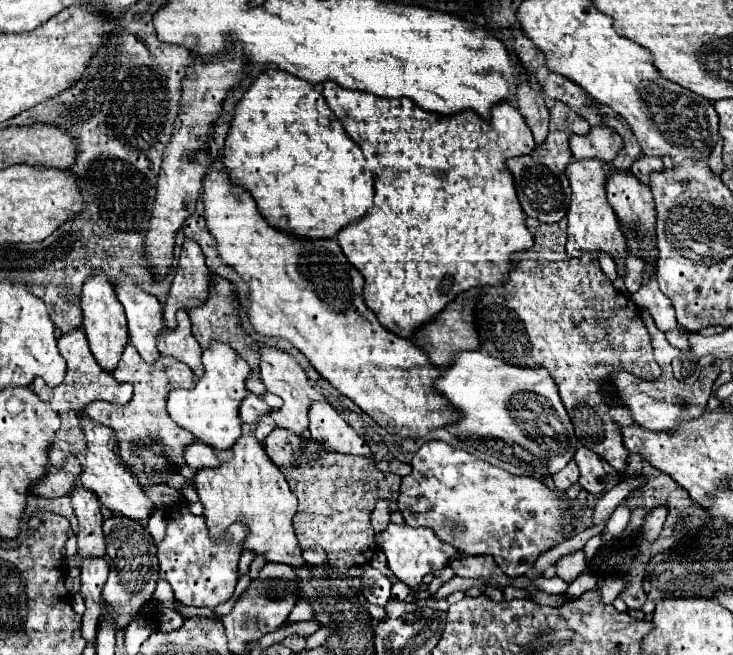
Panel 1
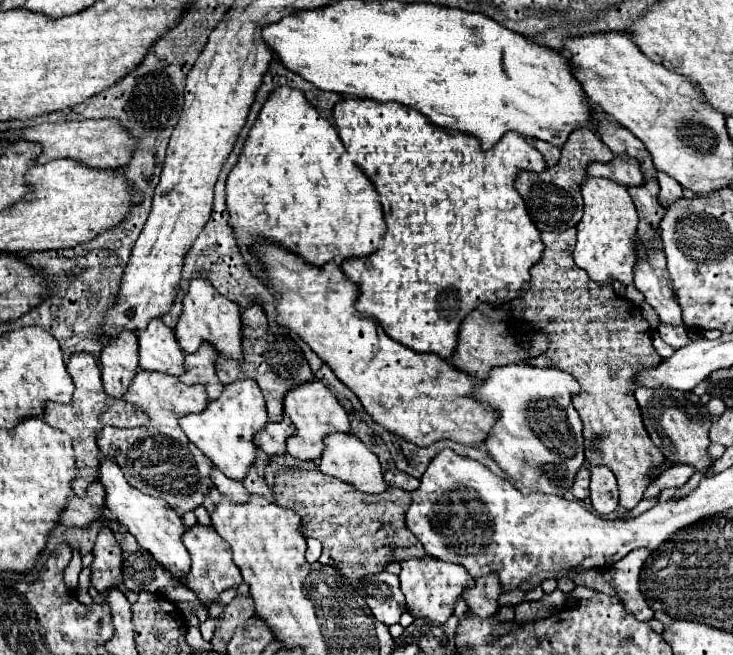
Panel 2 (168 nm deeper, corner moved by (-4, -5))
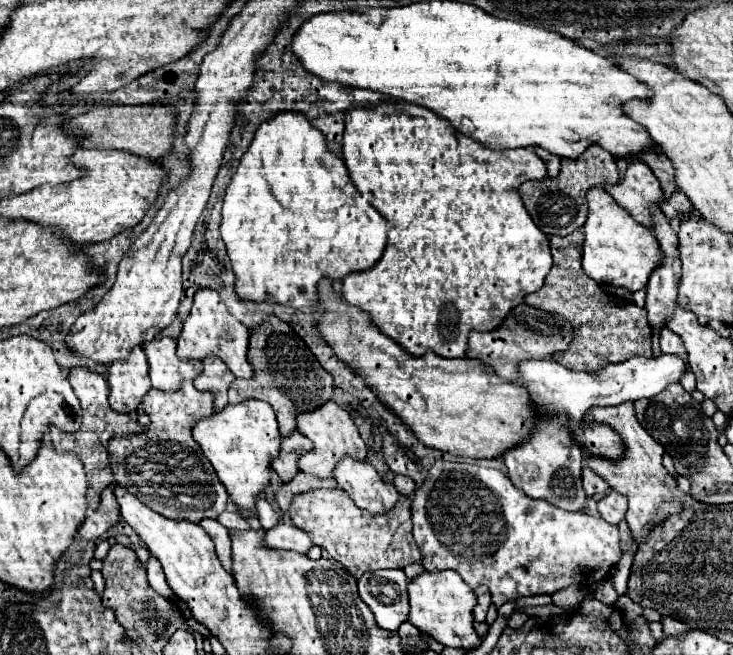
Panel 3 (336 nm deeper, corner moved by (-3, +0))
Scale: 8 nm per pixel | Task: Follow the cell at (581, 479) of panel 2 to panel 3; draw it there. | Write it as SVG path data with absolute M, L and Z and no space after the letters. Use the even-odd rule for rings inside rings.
M584 467L584 471L582 471L582 483L584 483L584 491L586 491L588 497L592 497L596 493L604 493L604 491L610 489L606 485L606 481L602 481L590 467Z

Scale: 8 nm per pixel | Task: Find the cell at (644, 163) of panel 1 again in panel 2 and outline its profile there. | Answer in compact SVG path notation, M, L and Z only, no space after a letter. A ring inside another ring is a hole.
M657 172L657 182L659 182L659 204L667 206L671 202L675 202L677 198L683 196L683 188L677 180L673 180L671 176L667 176L665 172Z

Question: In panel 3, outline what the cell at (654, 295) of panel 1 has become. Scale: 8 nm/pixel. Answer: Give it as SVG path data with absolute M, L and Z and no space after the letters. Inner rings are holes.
M664 329L660 333L660 349L662 349L662 353L670 353L670 355L686 355L682 339L678 335L670 333L668 329Z

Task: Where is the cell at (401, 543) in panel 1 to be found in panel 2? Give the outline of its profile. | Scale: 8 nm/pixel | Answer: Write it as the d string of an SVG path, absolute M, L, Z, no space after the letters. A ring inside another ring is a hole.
M423 556L423 558L407 558L401 560L401 592L405 594L407 606L413 616L425 616L437 624L445 622L453 614L453 604L461 596L463 588L473 586L475 580L469 576L469 572L463 566L435 560L433 556Z

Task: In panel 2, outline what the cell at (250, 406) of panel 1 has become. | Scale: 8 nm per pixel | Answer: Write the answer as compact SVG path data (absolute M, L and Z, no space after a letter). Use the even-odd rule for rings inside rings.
M283 416L281 422L269 422L263 430L255 432L255 444L267 452L267 456L283 454L285 452L285 440L295 432L295 426L287 416Z

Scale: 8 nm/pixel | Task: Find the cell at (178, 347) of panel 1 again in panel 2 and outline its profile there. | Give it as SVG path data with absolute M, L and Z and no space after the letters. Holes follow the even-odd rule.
M201 344L197 352L185 354L185 372L179 376L183 384L203 384L211 400L221 394L221 382L215 374L215 352L211 344Z

